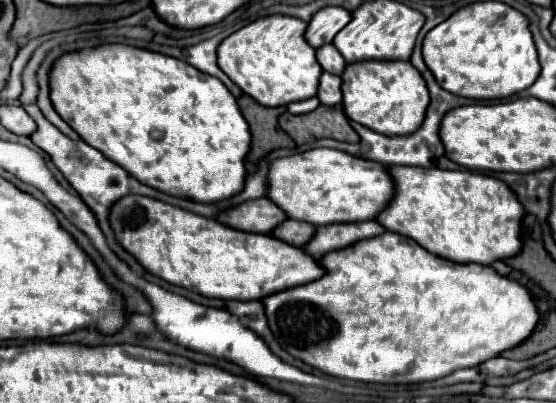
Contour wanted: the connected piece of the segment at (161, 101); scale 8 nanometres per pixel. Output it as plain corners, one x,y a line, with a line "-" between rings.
119,43
69,53
69,55
59,57
55,67
51,69
51,103
53,103
55,111
59,113
59,117
73,131
77,131
79,137
87,145
95,147
105,157
109,157
111,161
121,165
137,181
141,181
141,183
145,183
153,189
159,189
159,191
175,195
175,197
199,201
199,203
217,203
217,201
229,199
229,197
243,191
243,185
245,185
245,155
247,155
249,145
251,145
249,125
243,119
243,115
239,111
239,105
237,105
237,99
229,93
229,89
217,77
207,77
207,73
199,73
199,69
191,69
191,65
187,65
185,61
179,61
179,59
173,59
173,57
167,57
167,55
161,55
161,53
145,51
145,49
139,49
139,47
131,47
131,45
119,45

